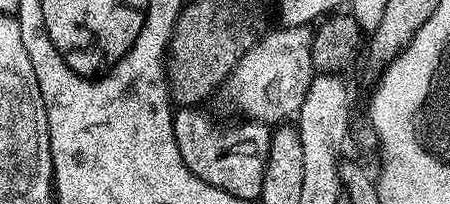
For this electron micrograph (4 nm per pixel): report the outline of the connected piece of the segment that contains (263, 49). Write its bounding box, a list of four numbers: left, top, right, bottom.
[221,25,317,127]

